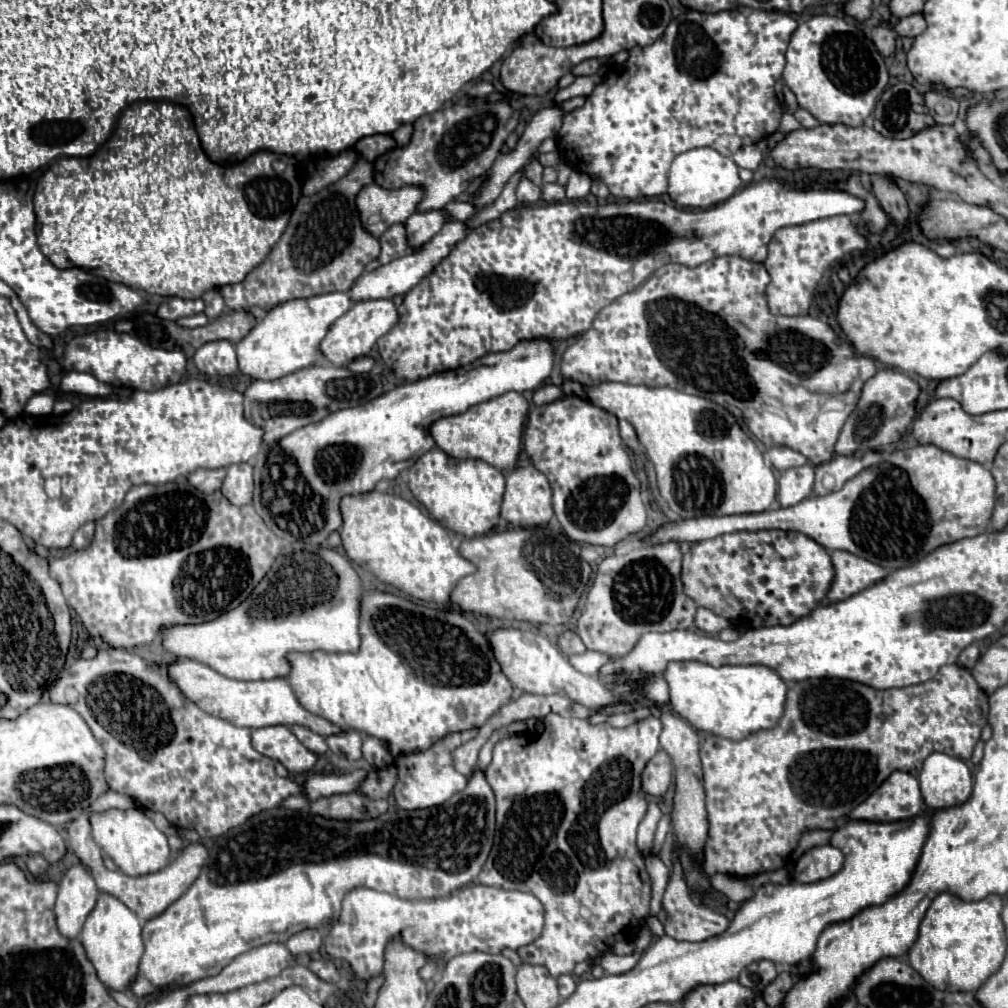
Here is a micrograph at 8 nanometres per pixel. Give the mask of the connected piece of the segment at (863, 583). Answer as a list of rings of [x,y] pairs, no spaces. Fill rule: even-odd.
[[[832,552],[830,558],[834,566],[834,582],[822,604],[842,602],[888,574],[888,570],[884,570],[882,566],[862,560],[860,556],[854,556],[850,552]]]

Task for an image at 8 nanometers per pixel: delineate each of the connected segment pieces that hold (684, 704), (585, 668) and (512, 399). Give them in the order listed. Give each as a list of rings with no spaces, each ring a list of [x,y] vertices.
[[[670,662],[662,672],[670,688],[672,710],[696,730],[742,740],[752,732],[772,728],[784,712],[786,684],[766,666],[710,666],[702,662]]]
[[[586,650],[584,654],[570,656],[568,660],[570,660],[570,664],[572,664],[578,672],[590,674],[590,676],[598,676],[598,674],[600,674],[600,668],[602,668],[606,662],[612,662],[612,660],[616,660],[616,658],[610,656],[610,654],[604,654],[604,652]]]
[[[506,392],[488,402],[470,406],[462,414],[432,422],[430,436],[434,438],[436,446],[450,458],[478,458],[498,470],[512,470],[520,452],[526,414],[528,414],[526,398],[518,392]]]

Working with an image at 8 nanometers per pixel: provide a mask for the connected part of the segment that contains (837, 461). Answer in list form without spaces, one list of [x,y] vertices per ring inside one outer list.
[[[866,452],[860,458],[856,456],[836,456],[826,464],[820,464],[814,468],[816,480],[812,488],[812,496],[824,496],[834,490],[840,490],[846,480],[854,478],[860,470],[878,464],[884,456],[878,452]]]

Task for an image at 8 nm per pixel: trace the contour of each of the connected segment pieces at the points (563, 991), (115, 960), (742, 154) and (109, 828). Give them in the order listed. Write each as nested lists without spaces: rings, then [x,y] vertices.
[[[566,974],[566,976],[560,976],[560,978],[558,978],[558,988],[560,988],[560,996],[566,1000],[568,996],[574,994],[576,982],[574,982],[574,978],[572,978],[570,974]]]
[[[100,894],[96,908],[90,912],[90,916],[84,922],[84,928],[80,932],[80,942],[86,950],[88,960],[94,964],[98,980],[108,988],[116,992],[130,990],[132,982],[138,976],[138,964],[144,954],[144,942],[142,942],[142,924],[134,912],[130,912],[118,898]]]
[[[752,144],[752,146],[742,146],[732,158],[740,168],[748,168],[754,172],[762,162],[762,152],[758,150],[756,144]]]
[[[138,808],[132,810],[108,810],[90,816],[94,842],[114,860],[114,864],[128,876],[144,876],[168,866],[170,848],[168,838],[162,834],[154,822]]]

